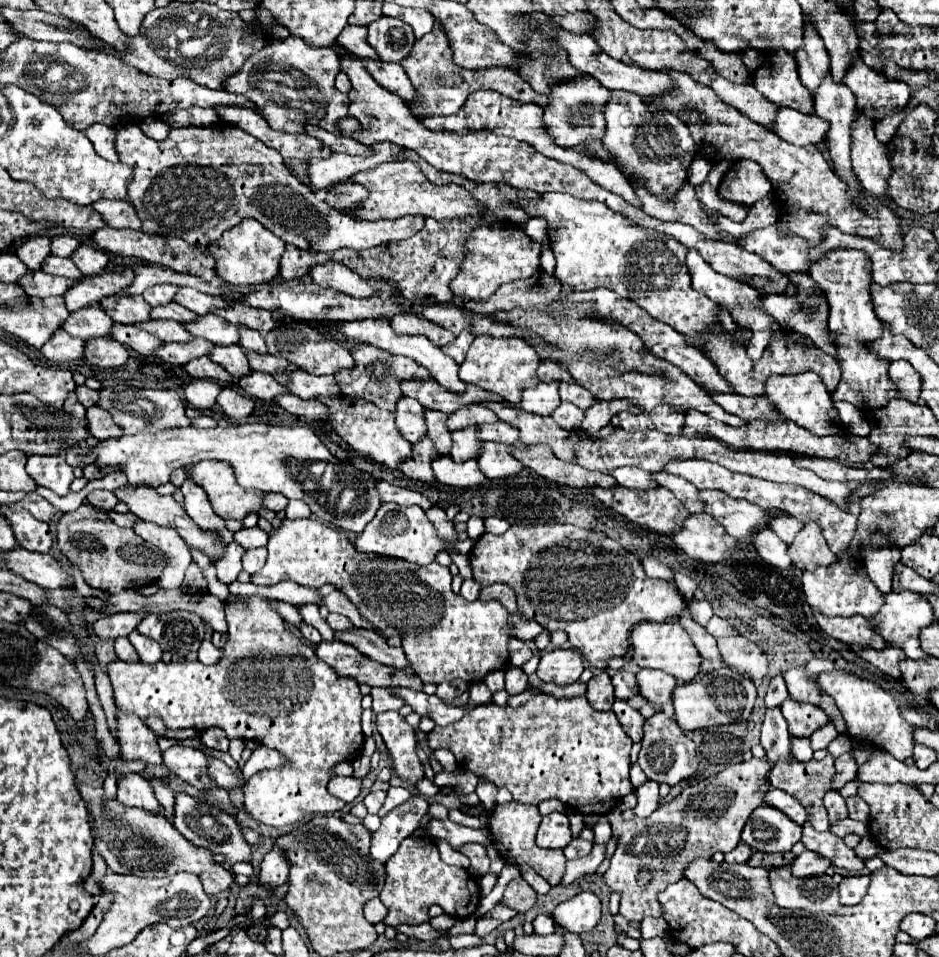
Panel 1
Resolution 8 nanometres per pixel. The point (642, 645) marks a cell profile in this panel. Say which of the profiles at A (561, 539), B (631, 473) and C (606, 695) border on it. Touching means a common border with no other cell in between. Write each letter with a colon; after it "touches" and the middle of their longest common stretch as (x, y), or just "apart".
A: touches (647, 621)
B: apart
C: apart

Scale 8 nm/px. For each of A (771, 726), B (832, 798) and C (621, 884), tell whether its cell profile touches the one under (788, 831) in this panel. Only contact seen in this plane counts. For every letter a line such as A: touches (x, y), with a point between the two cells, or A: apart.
A: apart
B: apart
C: touches (747, 819)

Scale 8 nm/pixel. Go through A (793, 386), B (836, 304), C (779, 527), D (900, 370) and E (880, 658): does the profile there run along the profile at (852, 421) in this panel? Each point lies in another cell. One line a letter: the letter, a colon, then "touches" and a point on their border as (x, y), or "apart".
A: touches (839, 416)
B: touches (852, 405)
C: apart
D: apart
E: apart

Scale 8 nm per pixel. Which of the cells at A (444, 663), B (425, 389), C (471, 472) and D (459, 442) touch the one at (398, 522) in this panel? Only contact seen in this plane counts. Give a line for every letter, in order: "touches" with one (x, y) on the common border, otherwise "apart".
A: touches (391, 557)
B: apart
C: apart
D: apart

